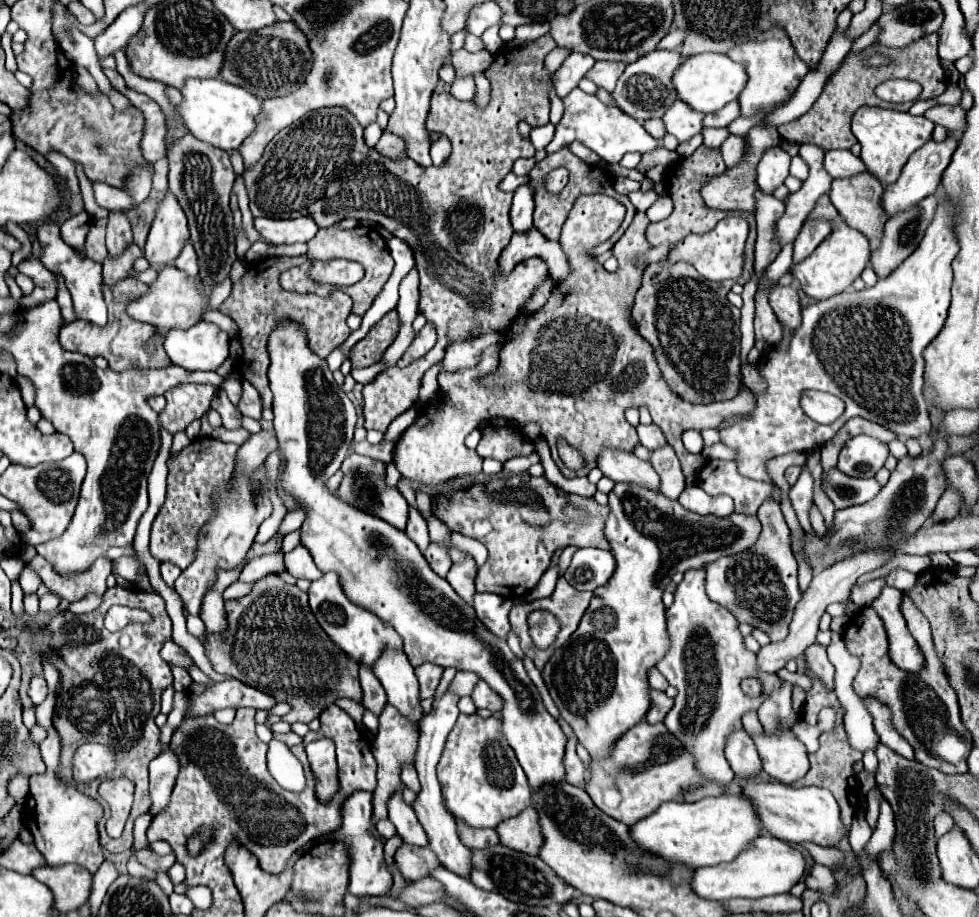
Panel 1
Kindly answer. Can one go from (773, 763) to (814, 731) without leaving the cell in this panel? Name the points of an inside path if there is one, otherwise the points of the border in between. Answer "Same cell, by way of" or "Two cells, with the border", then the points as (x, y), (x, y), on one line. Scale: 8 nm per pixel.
Two cells, with the border (791, 728), (792, 732), (800, 739), (800, 742), (802, 742), (802, 744), (804, 744), (804, 746), (807, 748), (807, 753), (809, 754)

